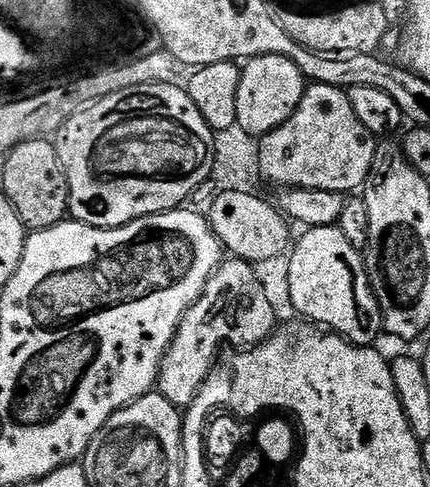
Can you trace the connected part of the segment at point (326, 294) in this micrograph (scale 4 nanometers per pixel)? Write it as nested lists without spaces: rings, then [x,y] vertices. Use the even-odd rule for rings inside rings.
[[[333,225],[330,227],[310,227],[303,232],[304,236],[300,240],[295,240],[294,246],[291,248],[288,259],[288,299],[292,302],[292,307],[297,311],[301,320],[307,321],[312,325],[319,325],[321,328],[327,329],[329,332],[340,335],[344,339],[347,339],[349,343],[355,343],[358,347],[371,347],[382,332],[382,324],[380,321],[380,306],[378,301],[374,297],[374,293],[370,289],[368,284],[368,275],[364,272],[364,260],[361,252],[354,249],[354,245],[350,245],[350,241],[346,241],[346,237],[342,237],[339,226]]]

